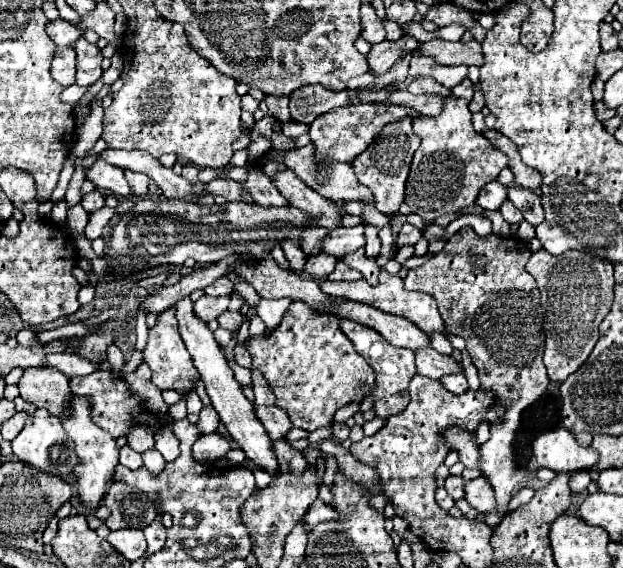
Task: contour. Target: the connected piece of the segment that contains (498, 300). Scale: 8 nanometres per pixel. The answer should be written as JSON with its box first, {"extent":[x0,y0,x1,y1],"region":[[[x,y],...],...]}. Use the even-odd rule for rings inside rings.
{"extent":[404,227,550,527],"region":[[[462,227],[446,241],[440,253],[408,271],[404,279],[408,291],[424,291],[438,301],[446,331],[466,341],[482,387],[494,393],[494,405],[504,411],[504,417],[490,425],[490,439],[480,449],[482,475],[492,483],[498,501],[496,511],[488,513],[484,519],[490,527],[502,521],[512,491],[528,479],[528,469],[518,467],[514,461],[514,439],[524,409],[542,397],[550,383],[542,363],[544,331],[540,291],[534,277],[524,267],[530,255],[532,251],[524,241],[496,235],[480,237],[472,227]]]}

